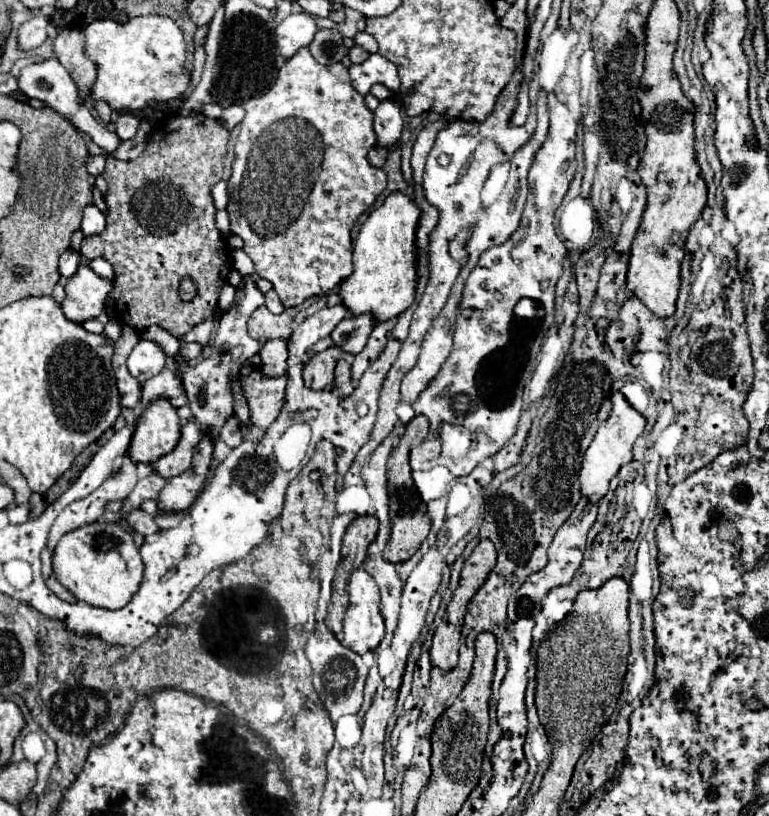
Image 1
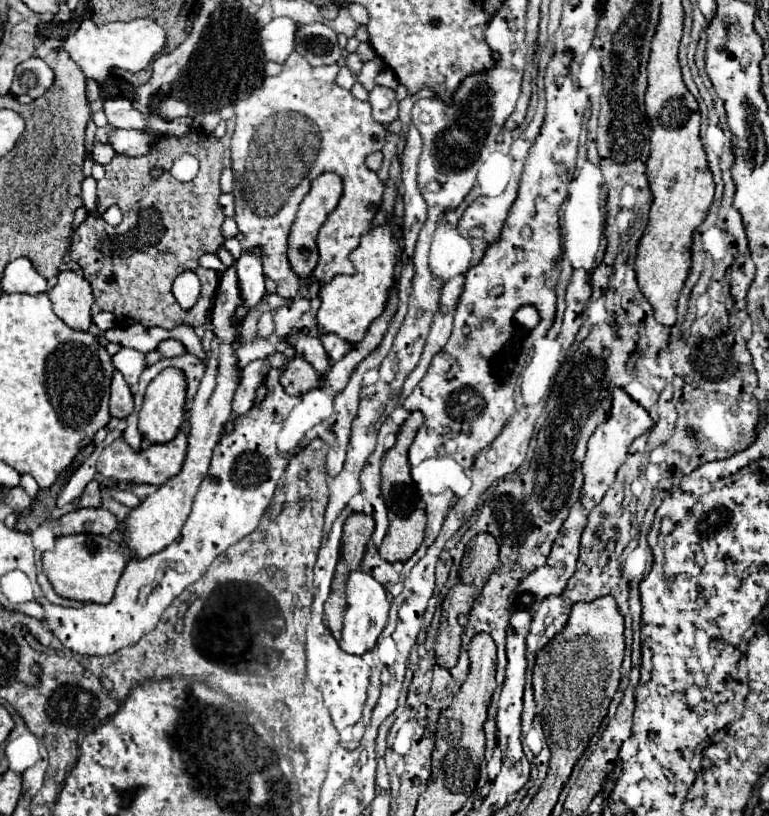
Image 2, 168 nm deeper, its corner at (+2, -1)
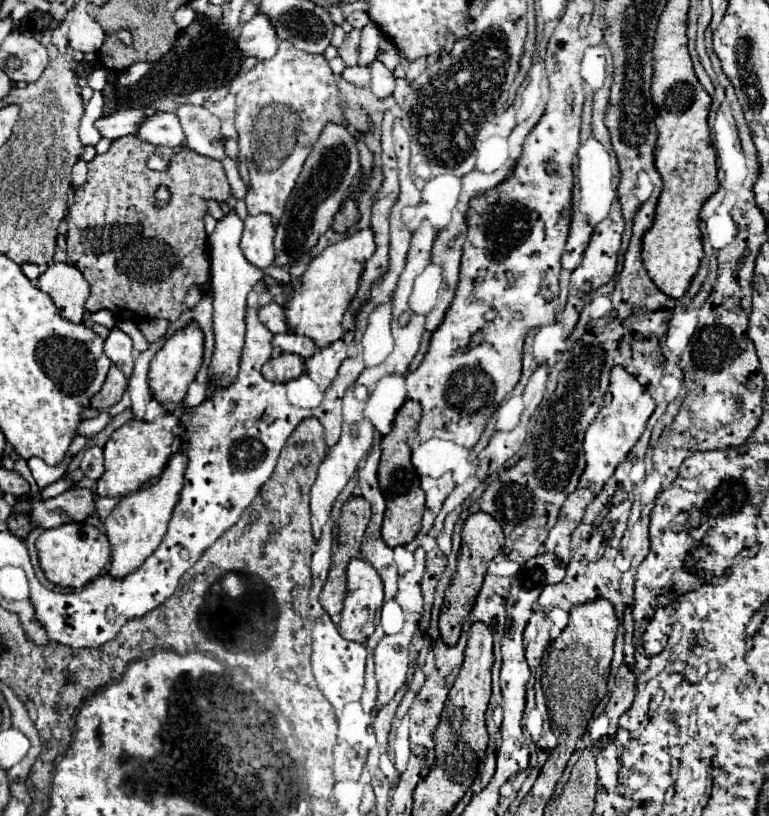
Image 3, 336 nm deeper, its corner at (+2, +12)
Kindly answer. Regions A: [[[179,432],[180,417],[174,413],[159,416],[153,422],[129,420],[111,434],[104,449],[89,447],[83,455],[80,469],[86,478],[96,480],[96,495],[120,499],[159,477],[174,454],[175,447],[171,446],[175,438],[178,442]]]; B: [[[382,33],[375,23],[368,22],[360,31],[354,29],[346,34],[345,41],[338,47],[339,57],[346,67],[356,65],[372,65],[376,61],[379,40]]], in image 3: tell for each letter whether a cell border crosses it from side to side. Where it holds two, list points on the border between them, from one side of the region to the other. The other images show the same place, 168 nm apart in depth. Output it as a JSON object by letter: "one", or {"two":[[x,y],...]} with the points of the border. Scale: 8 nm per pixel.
{"A":{"two":[[103,449],[104,469],[103,473],[96,480]]},"B":{"two":[[360,31],[359,48],[358,64]]}}

